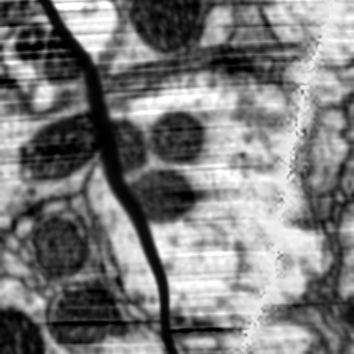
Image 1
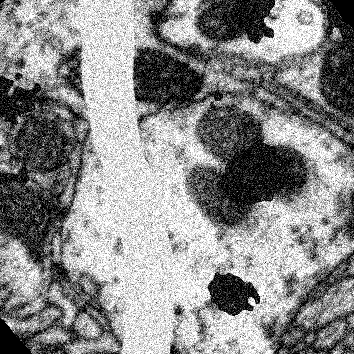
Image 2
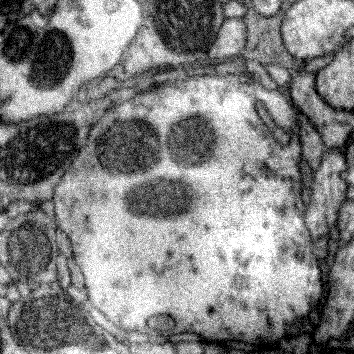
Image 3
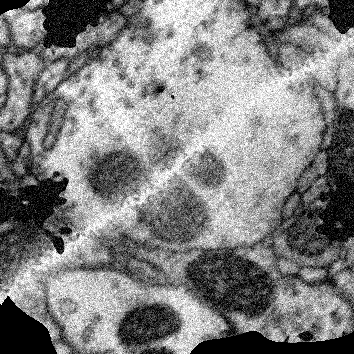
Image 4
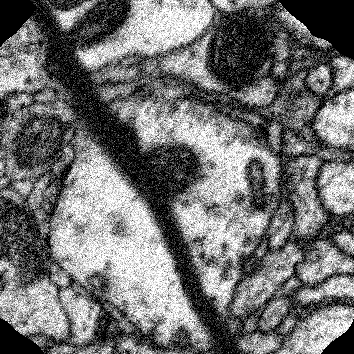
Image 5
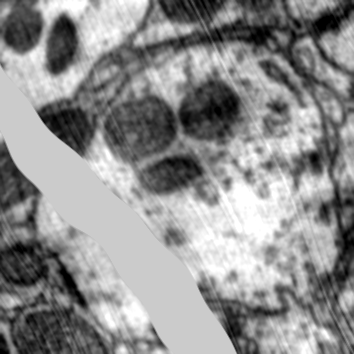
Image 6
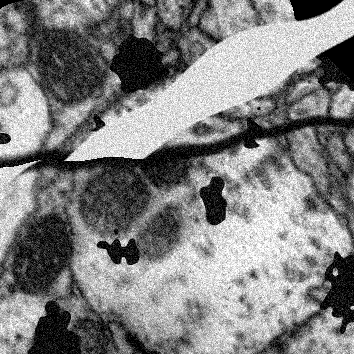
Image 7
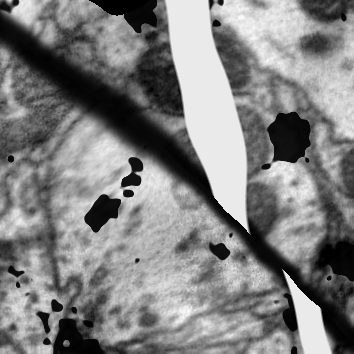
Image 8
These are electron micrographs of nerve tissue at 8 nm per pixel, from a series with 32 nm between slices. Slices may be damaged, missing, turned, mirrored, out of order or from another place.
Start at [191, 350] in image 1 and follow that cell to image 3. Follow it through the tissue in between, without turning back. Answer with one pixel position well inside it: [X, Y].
[188, 353]

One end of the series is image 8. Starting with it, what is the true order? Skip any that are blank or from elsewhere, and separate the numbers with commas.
8, 7, 6, 5, 4, 3, 2, 1

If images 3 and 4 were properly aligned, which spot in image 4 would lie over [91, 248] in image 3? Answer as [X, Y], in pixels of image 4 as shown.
[275, 182]

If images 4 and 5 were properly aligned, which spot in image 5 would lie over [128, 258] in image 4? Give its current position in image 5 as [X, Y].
[143, 75]

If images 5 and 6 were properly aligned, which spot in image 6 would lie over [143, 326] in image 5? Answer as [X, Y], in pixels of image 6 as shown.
[258, 302]

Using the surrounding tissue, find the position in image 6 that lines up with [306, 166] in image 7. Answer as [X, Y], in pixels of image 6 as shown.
[340, 177]

